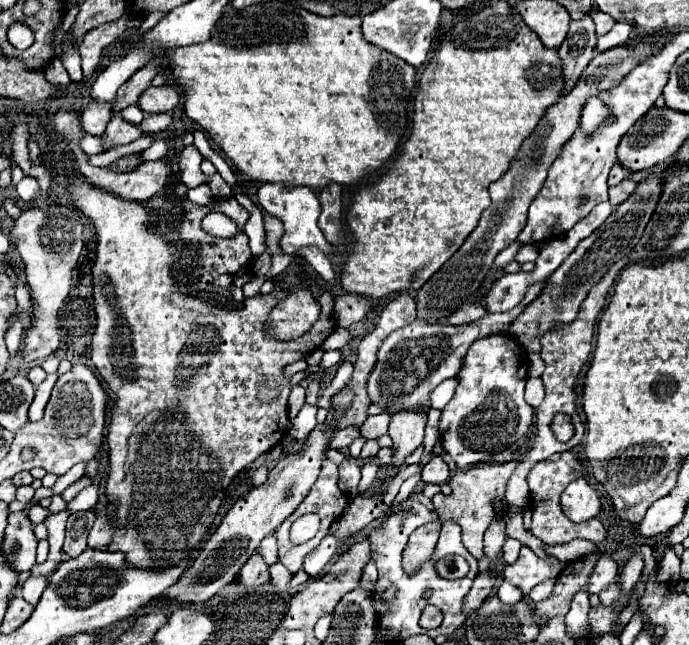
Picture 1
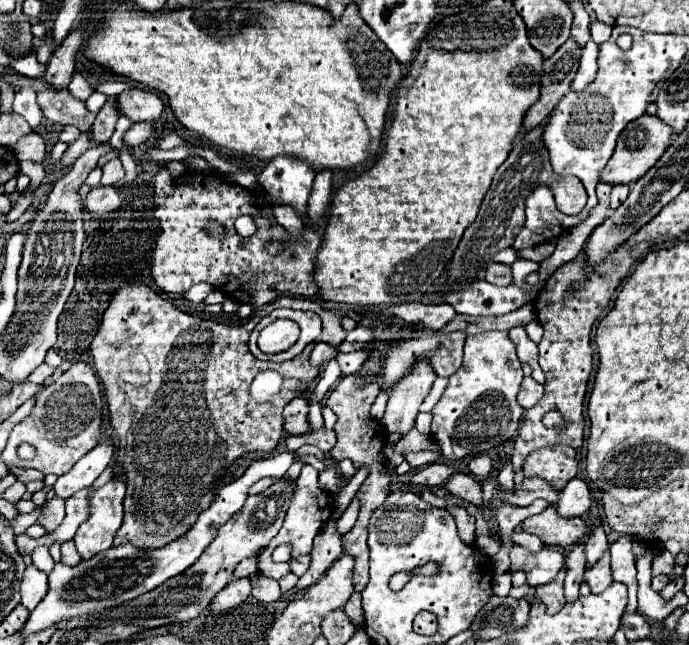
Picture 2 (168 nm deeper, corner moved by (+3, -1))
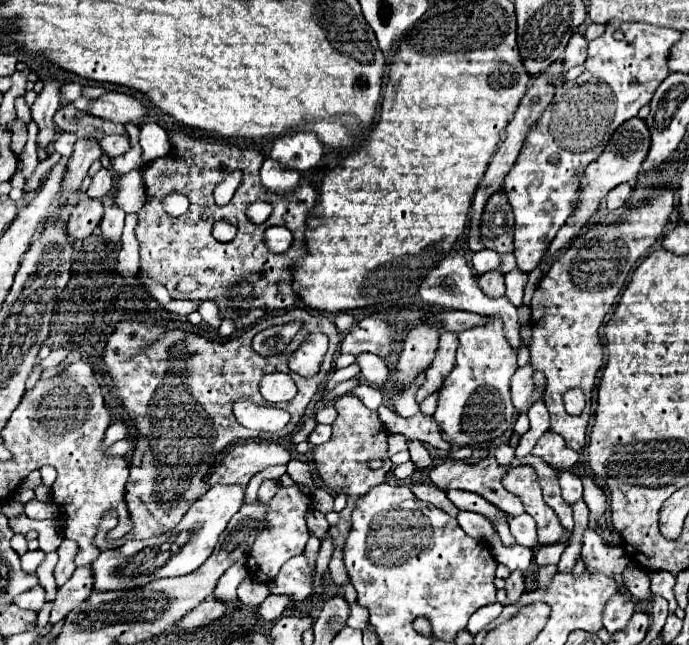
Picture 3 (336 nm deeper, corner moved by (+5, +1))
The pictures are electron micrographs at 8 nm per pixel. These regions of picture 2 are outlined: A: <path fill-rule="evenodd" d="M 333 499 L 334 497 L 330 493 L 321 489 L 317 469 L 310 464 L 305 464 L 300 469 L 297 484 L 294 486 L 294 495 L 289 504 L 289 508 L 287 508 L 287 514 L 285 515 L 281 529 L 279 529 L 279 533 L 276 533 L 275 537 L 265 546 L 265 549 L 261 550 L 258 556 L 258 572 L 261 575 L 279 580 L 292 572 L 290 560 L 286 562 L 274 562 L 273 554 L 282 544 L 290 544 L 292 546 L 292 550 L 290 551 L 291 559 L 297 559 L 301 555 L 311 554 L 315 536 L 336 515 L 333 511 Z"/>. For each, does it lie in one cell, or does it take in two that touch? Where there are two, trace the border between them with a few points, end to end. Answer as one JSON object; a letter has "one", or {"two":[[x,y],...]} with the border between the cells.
{"A":"one"}

